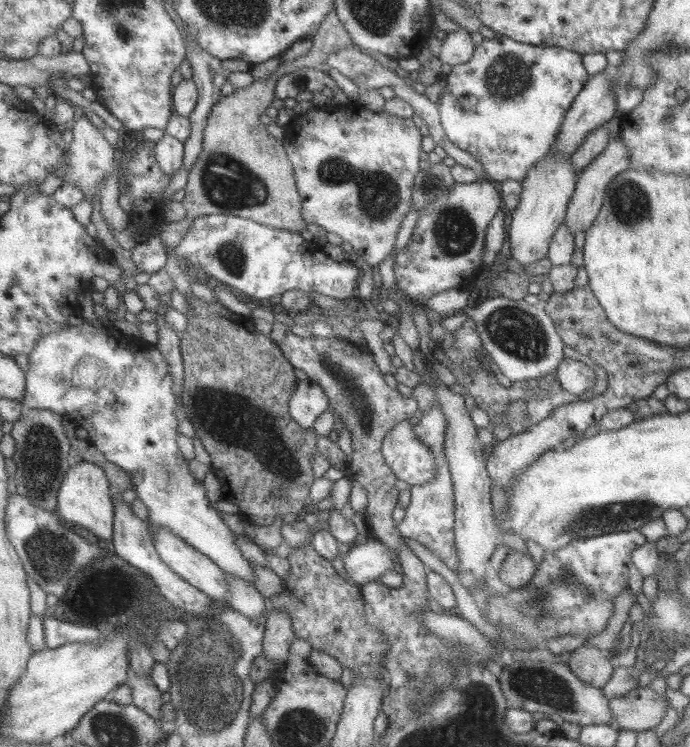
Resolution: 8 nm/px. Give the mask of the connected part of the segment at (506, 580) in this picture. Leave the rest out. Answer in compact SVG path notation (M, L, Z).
M509 549L498 572L498 579L505 588L521 588L531 580L536 572L536 563L533 562L528 551Z

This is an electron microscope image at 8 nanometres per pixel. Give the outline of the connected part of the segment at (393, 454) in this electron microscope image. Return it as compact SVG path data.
M414 420L393 427L384 442L384 458L399 479L413 485L429 483L437 477L433 450L417 435Z

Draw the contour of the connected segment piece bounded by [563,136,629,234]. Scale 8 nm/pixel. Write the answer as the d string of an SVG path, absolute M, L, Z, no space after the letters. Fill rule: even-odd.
M616 136L613 139L609 139L605 149L591 163L585 165L585 168L581 169L581 172L577 175L578 178L576 179L573 195L566 207L566 216L563 222L571 233L575 234L577 231L585 232L591 227L593 220L595 220L601 209L607 184L617 174L626 170L627 166L629 166L629 151L621 143L621 138Z

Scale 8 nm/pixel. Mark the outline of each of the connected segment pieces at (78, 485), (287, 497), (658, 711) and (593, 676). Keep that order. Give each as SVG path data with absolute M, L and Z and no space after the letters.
M93 462L76 463L65 476L59 493L60 517L70 525L77 524L92 532L99 539L113 540L116 503L113 501L107 474Z
M192 297L190 300L191 310L187 313L189 325L181 337L181 348L185 363L185 386L181 395L183 411L189 412L189 419L197 426L197 436L203 440L202 444L212 458L212 466L219 478L224 481L225 499L233 500L242 511L242 517L254 525L265 526L275 523L279 516L287 516L287 514L295 514L302 516L307 511L307 504L310 500L312 484L317 480L317 475L313 471L312 463L317 453L317 440L319 435L313 429L305 429L301 423L293 418L290 412L290 404L293 393L297 389L299 380L295 376L295 367L293 363L285 356L284 351L277 342L271 340L269 335L262 334L253 322L253 316L247 317L236 314L229 310L221 302L204 302L201 298Z
M648 686L629 690L620 698L608 700L610 720L618 730L643 731L655 729L665 715L667 700Z
M581 645L565 656L570 672L589 686L601 689L613 675L609 658L597 647Z

